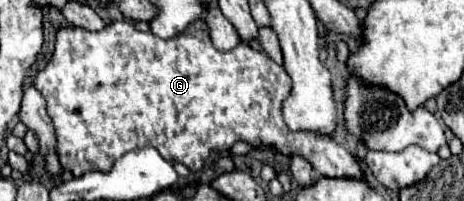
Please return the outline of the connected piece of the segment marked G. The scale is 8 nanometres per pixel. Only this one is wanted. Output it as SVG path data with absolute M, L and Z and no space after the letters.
M201 19L167 41L153 33L137 31L129 21L115 21L97 33L75 25L61 27L55 35L53 57L47 67L39 71L33 85L47 101L47 113L57 135L59 163L75 177L89 171L109 173L115 161L129 153L129 149L143 149L145 145L153 145L167 161L183 163L191 171L201 171L211 151L229 151L237 141L247 141L255 147L275 145L279 153L289 157L301 155L323 177L363 175L355 157L329 135L293 133L285 125L281 105L285 97L289 97L289 75L281 65L245 43L239 43L227 53L217 51Z

